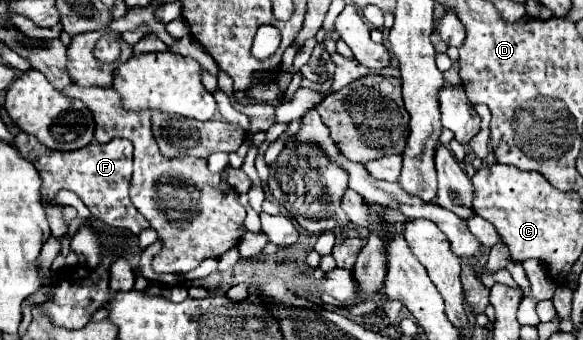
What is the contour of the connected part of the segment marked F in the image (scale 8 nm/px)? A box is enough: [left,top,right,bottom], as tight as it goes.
[16,133,148,239]

